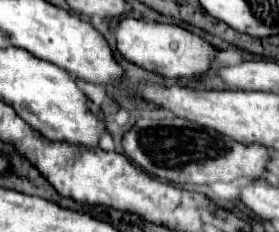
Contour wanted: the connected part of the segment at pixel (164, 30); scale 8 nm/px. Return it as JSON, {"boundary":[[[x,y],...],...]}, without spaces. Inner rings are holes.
{"boundary":[[[116,18],[112,20],[112,32],[116,38],[116,48],[126,60],[166,78],[202,74],[204,70],[208,70],[210,60],[216,54],[216,50],[206,40],[174,24],[158,24],[136,18]]]}

